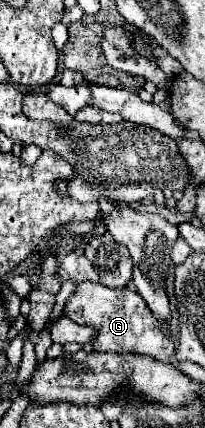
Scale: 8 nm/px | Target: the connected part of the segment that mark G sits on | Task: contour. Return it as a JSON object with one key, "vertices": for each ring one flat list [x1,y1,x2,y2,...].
{"vertices":[[90,282,78,284,78,290,64,306,64,316,78,324,90,324,92,328,98,328,98,336,92,340,92,346,98,352,138,352,168,364,176,350,174,338,160,330,160,322,154,318,142,296,138,296,138,292,130,292,128,288,108,288,104,284]]}

